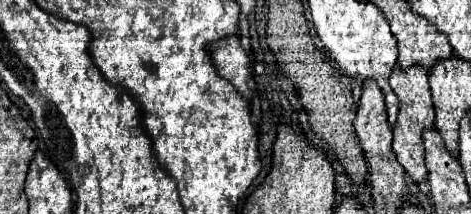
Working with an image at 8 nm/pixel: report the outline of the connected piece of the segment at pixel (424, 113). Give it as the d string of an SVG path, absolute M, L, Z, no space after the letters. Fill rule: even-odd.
M396 67L390 75L390 87L396 93L400 101L400 113L394 125L394 143L392 149L396 153L398 163L404 167L408 177L414 183L422 183L426 179L426 167L424 167L424 141L422 133L434 127L434 107L428 87L428 73L424 69L400 69Z

